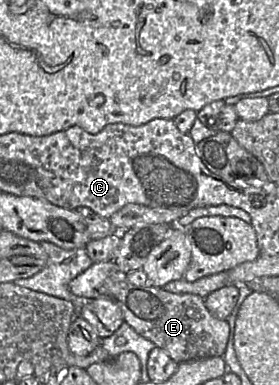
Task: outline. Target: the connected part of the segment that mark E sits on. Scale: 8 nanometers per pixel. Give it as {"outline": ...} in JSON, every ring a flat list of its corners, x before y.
{"outline":[[112,261,93,263,87,270,75,277,69,284,72,294,81,300,103,298,114,301,121,309,124,322,130,325,139,335,152,341,178,364,195,359,223,356,228,343,230,326,227,320,214,317,205,306,205,298,194,294,175,294,163,287,146,284,138,286,127,280,127,273,122,272]]}

